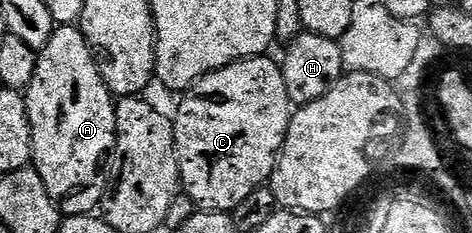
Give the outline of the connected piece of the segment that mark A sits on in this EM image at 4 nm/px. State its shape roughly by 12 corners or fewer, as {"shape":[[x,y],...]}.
{"shape":[[77,25],[24,91],[32,169],[66,216],[108,193],[115,95]]}

